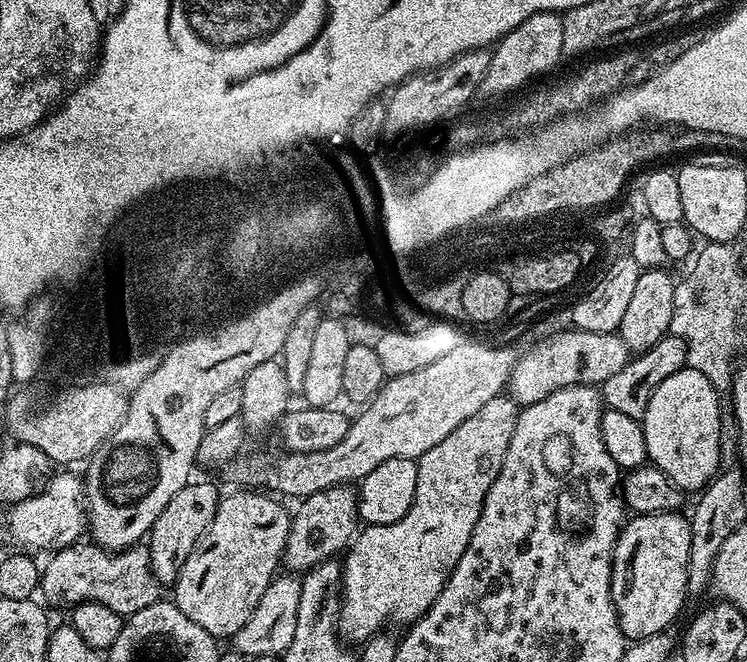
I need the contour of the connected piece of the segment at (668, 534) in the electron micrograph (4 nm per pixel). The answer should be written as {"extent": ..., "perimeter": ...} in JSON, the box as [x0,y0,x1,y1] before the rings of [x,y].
{"extent":[612,511,690,641],"perimeter":[[[679,511],[633,515],[620,529],[612,555],[612,601],[625,641],[667,632],[688,596],[690,520]]]}

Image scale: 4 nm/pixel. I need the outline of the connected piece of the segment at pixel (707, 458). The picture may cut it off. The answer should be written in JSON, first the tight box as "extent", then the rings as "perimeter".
{"extent":[642,366,722,494],"perimeter":[[[689,366],[678,370],[678,374],[670,374],[662,386],[654,390],[650,402],[646,406],[646,414],[642,417],[644,425],[644,437],[646,438],[646,450],[648,460],[670,482],[674,482],[685,494],[699,493],[721,471],[719,462],[719,418],[722,409],[721,393],[716,392],[705,375],[700,374]]]}

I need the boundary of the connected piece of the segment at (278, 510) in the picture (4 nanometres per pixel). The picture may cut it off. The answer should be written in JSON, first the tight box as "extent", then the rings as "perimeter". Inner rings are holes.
{"extent":[174,490,292,638],"perimeter":[[[236,490],[233,493],[233,496],[225,495],[221,499],[210,526],[200,535],[174,585],[174,603],[178,610],[182,610],[190,622],[198,622],[202,630],[217,638],[231,638],[235,632],[242,630],[242,626],[246,626],[246,618],[254,614],[258,598],[266,593],[266,588],[281,567],[288,531],[292,529],[289,509],[284,509],[275,495],[264,490]]]}

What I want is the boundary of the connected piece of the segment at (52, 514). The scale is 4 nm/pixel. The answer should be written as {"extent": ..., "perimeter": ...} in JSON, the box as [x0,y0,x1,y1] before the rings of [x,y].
{"extent":[8,470,86,550],"perimeter":[[[60,470],[55,473],[45,484],[43,490],[37,492],[35,496],[19,500],[18,503],[11,505],[8,512],[8,536],[13,540],[13,545],[19,546],[24,550],[36,550],[32,548],[48,548],[47,550],[59,550],[67,544],[77,543],[81,539],[80,535],[86,532],[86,509],[82,499],[82,480],[76,476],[72,470]]]}

